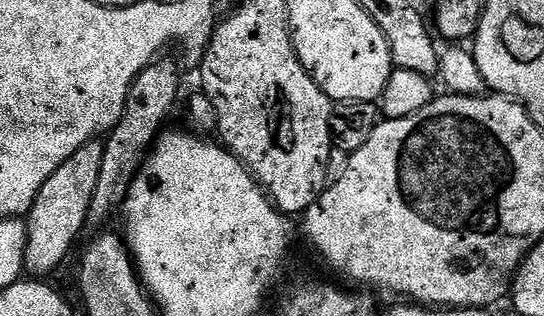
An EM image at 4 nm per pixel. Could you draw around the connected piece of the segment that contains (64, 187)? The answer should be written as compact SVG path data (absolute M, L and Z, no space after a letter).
M98 139L88 140L81 149L49 177L42 185L28 211L26 253L23 258L24 270L34 278L43 279L51 274L68 255L81 231L86 228L89 209L92 207L93 193L103 163L105 144Z

